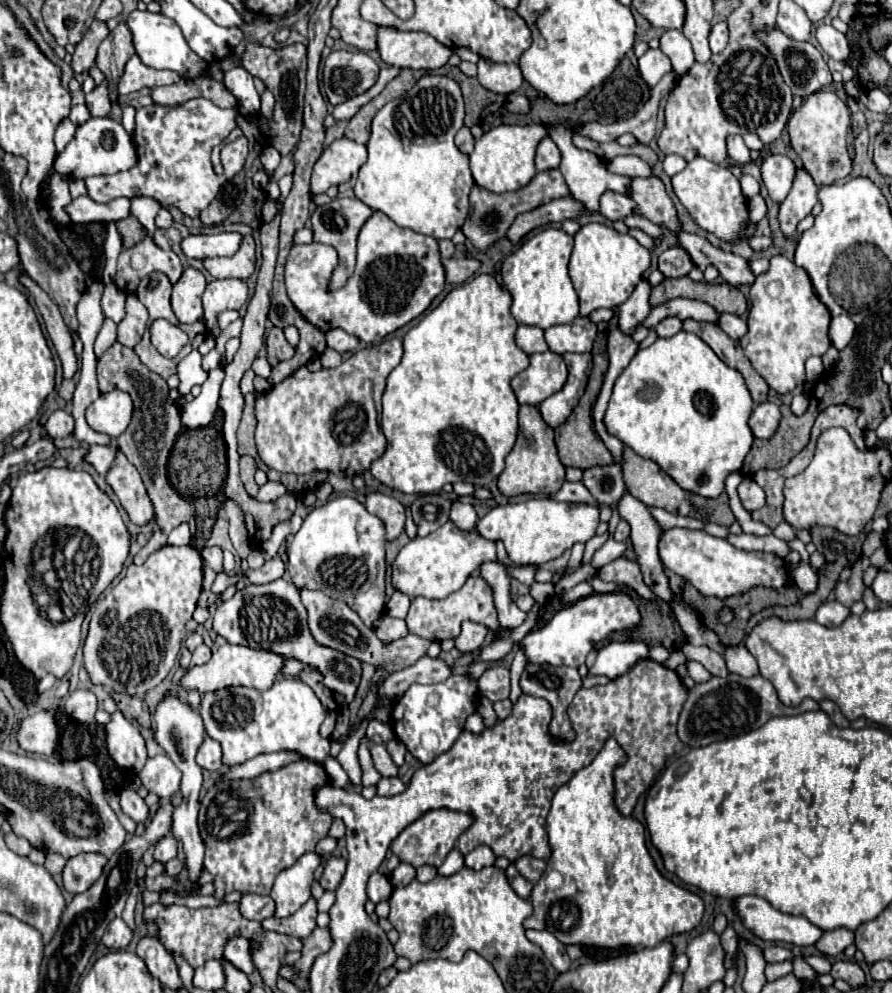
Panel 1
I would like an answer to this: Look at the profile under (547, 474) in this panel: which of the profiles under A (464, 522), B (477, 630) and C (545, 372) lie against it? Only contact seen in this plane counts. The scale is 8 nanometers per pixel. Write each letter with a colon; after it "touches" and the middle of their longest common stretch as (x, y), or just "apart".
A: apart
B: apart
C: touches (529, 403)

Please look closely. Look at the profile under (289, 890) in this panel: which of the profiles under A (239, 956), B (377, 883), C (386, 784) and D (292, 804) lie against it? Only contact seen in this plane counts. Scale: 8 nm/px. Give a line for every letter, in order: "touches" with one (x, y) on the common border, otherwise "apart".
A: apart
B: apart
C: apart
D: touches (288, 867)

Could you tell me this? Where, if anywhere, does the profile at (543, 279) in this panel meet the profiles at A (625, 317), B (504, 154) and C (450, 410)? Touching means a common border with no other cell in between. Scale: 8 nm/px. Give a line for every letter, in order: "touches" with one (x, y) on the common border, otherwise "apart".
A: apart
B: apart
C: touches (510, 305)

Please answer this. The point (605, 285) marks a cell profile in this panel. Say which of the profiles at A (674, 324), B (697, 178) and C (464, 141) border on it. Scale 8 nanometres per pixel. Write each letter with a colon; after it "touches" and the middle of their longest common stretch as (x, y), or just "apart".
A: apart
B: apart
C: apart

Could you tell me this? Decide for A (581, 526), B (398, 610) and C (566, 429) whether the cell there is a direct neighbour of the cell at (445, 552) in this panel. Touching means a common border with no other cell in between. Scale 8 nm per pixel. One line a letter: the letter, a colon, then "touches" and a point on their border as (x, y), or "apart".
A: touches (484, 537)
B: touches (405, 594)
C: apart

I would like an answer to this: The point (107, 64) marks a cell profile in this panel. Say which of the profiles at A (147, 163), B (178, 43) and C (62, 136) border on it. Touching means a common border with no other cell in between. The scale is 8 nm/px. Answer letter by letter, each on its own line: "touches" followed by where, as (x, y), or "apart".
A: apart
B: touches (132, 37)
C: apart

